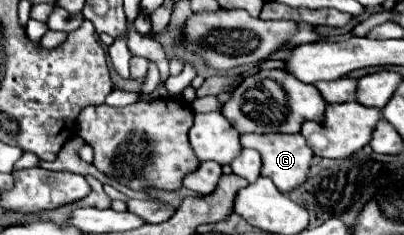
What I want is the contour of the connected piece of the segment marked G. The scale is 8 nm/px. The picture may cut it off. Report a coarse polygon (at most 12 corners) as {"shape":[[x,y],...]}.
{"shape":[[301,133],[241,135],[281,193],[307,181],[315,153]]}

